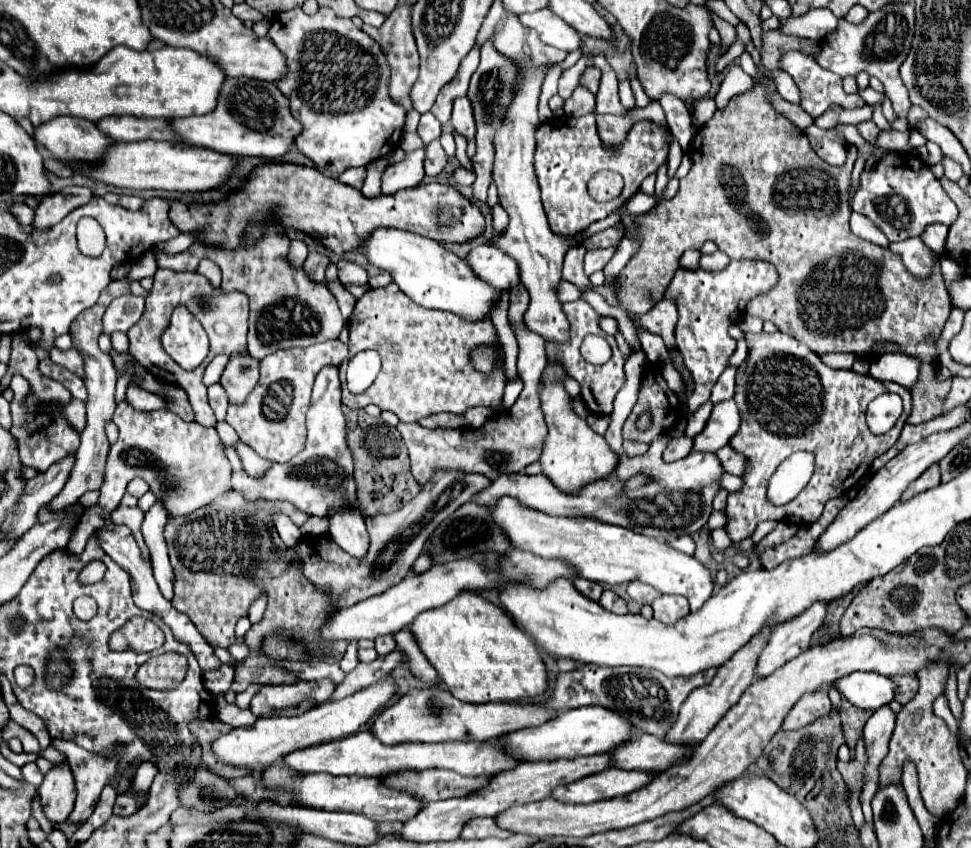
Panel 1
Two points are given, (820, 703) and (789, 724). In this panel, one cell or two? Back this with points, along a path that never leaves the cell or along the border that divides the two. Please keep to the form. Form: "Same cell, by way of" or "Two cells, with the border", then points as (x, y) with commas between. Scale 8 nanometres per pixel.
Same cell, by way of (792, 718)

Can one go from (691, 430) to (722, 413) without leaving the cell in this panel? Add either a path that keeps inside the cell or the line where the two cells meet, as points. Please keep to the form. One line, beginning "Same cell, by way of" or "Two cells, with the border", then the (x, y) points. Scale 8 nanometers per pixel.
Two cells, with the border (693, 438), (702, 431), (704, 425), (708, 422), (713, 404)

